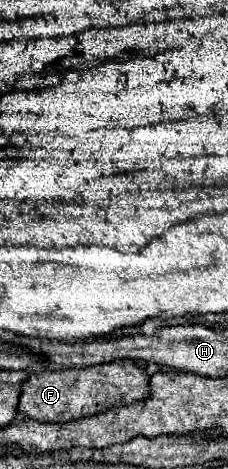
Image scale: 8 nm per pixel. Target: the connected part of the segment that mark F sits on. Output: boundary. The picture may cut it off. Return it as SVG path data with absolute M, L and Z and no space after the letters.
M114 361L104 365L92 365L84 369L44 369L38 375L30 375L22 383L18 411L38 419L42 423L62 423L80 419L84 415L96 415L112 405L128 405L144 401L150 395L150 377L134 361Z

